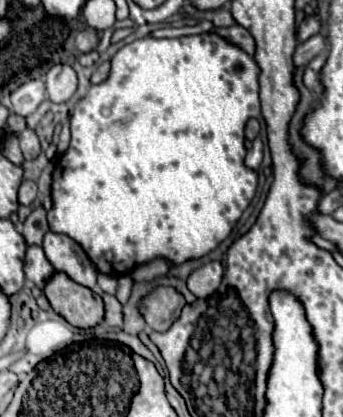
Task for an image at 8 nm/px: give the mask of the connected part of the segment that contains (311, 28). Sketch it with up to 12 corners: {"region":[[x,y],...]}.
{"region":[[307,16],[297,28],[297,42],[321,30],[319,16]]}

